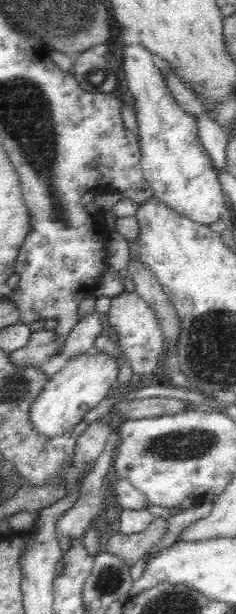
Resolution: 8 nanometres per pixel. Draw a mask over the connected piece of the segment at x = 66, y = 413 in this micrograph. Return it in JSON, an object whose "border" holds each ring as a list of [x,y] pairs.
{"border":[[[89,352],[71,357],[60,371],[52,375],[42,394],[32,403],[29,414],[32,430],[47,439],[58,439],[76,429],[85,415],[109,395],[117,376],[118,363],[104,353]]]}

